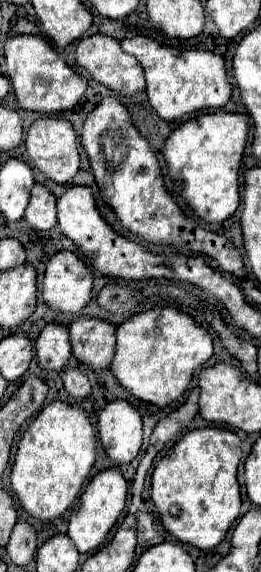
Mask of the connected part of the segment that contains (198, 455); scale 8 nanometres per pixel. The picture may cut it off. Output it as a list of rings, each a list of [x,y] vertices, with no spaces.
[[[202,427],[188,431],[170,451],[160,459],[152,473],[152,501],[162,517],[164,527],[180,541],[198,549],[216,547],[228,533],[230,525],[240,515],[240,487],[236,479],[240,463],[240,437],[224,427]]]

